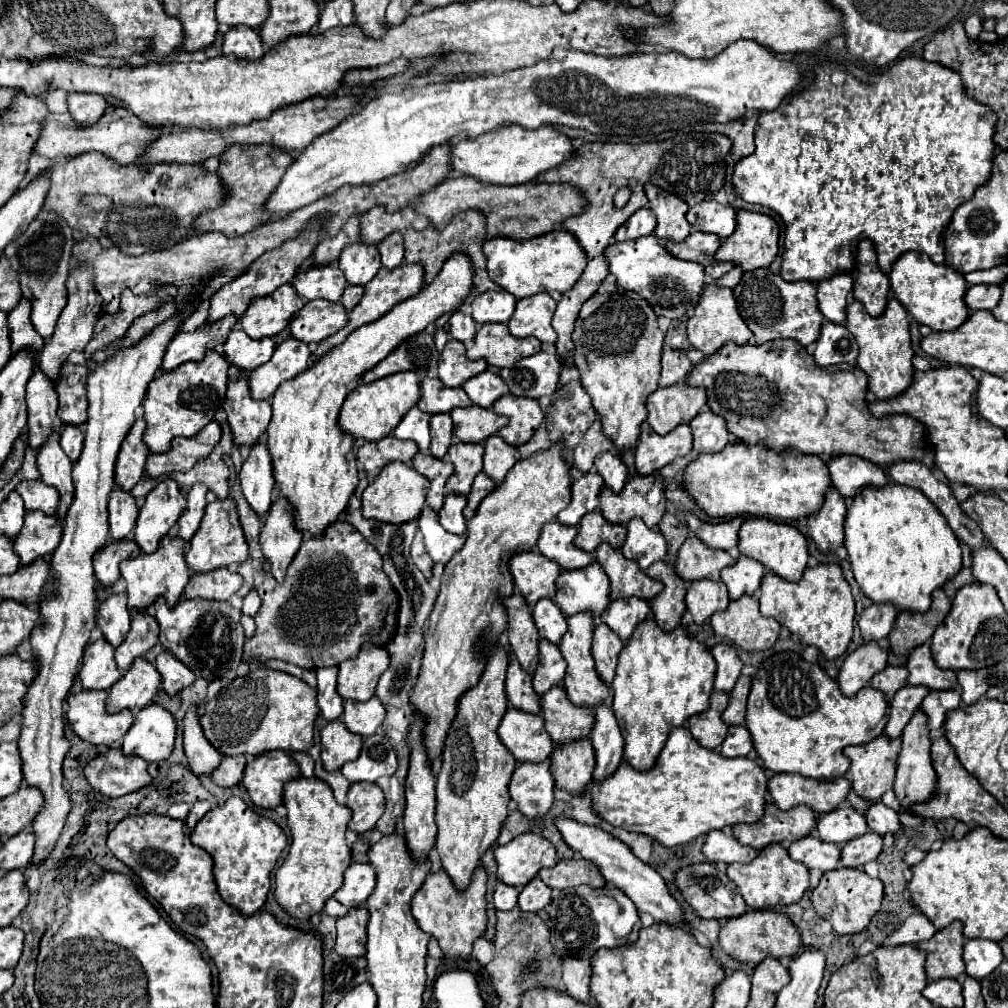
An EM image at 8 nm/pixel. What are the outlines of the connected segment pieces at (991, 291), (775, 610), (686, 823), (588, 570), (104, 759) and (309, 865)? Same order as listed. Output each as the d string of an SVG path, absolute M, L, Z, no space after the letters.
M971 285L965 295L965 303L973 311L977 311L977 309L991 311L999 303L999 299L1001 299L999 285Z
M837 563L807 567L799 583L789 583L775 573L767 573L761 583L761 615L779 621L801 643L817 647L827 659L837 659L847 651L853 635L855 601Z
M675 727L655 769L635 771L621 763L619 771L599 785L591 785L595 813L609 825L655 837L665 847L685 845L715 829L737 823L757 823L765 813L767 777L763 767L747 757L727 759L705 749L687 727Z
M599 563L585 567L583 571L563 571L557 579L555 603L565 617L575 613L593 613L599 617L611 603L611 583Z
M109 749L85 765L89 785L101 795L121 797L139 791L153 783L147 773L147 761L135 755L123 755L119 749Z
M297 777L285 783L283 803L287 807L287 825L291 829L291 849L283 865L275 873L275 899L281 907L285 907L297 919L309 919L311 915L319 913L325 901L341 887L343 873L351 865L351 847L347 845L345 831L347 821L351 819L351 809L347 805L339 805L333 797L333 789L319 777Z

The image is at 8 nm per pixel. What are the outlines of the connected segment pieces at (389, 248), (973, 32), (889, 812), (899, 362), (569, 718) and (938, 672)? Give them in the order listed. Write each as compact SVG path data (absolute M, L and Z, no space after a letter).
M399 231L387 235L377 245L377 249L381 253L381 263L387 269L395 269L395 267L399 267L403 263L403 235Z
M971 15L967 21L965 21L965 31L967 31L967 35L971 37L971 39L977 39L979 37L979 33L981 33L981 19L979 19L979 15Z
M875 803L867 809L865 813L865 819L867 819L867 825L871 831L879 833L879 835L887 835L887 833L901 833L903 831L903 825L897 817L897 813L889 807L885 807L883 803Z
M891 299L887 303L885 315L881 315L879 319L871 317L859 301L853 301L847 309L847 329L855 335L857 343L859 343L859 357L857 357L857 365L869 375L869 391L879 399L879 401L887 401L887 399L895 399L899 397L903 391L907 391L911 387L913 381L913 349L911 349L911 333L909 333L909 321L907 321L907 311L903 309L903 305L895 299Z
M555 685L541 699L545 731L557 745L585 739L595 725L595 713L587 707L575 707L561 685Z
M921 645L909 655L907 669L909 669L909 685L923 685L935 691L959 689L955 671L939 669L933 661L929 645Z

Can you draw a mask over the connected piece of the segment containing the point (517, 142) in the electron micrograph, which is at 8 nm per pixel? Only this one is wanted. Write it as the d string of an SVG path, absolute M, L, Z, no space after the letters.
M503 125L475 139L457 141L451 151L451 165L455 171L477 177L483 183L523 185L533 181L537 175L557 167L559 163L565 163L573 155L573 141L551 125L543 125L535 131L527 131L519 125Z

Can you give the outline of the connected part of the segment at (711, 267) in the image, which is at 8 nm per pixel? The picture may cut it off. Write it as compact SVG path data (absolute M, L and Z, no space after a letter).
M695 231L689 235L689 239L685 239L683 243L675 243L675 241L667 241L665 249L683 259L683 261L695 261L701 263L705 267L705 273L711 275L713 279L725 275L727 271L731 271L735 267L735 263L719 263L715 261L715 251L719 249L719 237L711 235L711 233L703 233L703 231Z

